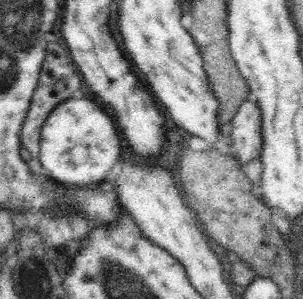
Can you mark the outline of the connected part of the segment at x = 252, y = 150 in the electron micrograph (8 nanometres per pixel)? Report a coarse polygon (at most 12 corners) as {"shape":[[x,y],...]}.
{"shape":[[245,100],[232,119],[240,165],[262,154],[262,115]]}

